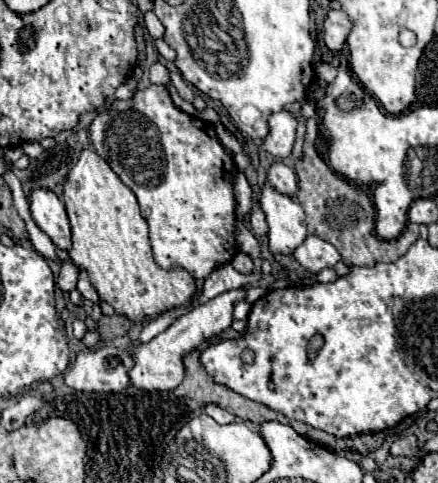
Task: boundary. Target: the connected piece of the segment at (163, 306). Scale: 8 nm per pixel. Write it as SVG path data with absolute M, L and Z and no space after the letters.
M83 149L77 165L69 171L67 181L63 183L63 203L71 221L73 247L69 257L75 265L87 271L91 285L97 289L99 297L113 305L119 315L127 315L131 321L143 321L145 317L159 315L173 307L181 307L191 301L197 291L195 279L183 269L163 269L155 263L151 255L151 245L147 239L147 221L139 213L139 203L133 191L113 173L113 169L91 149Z

